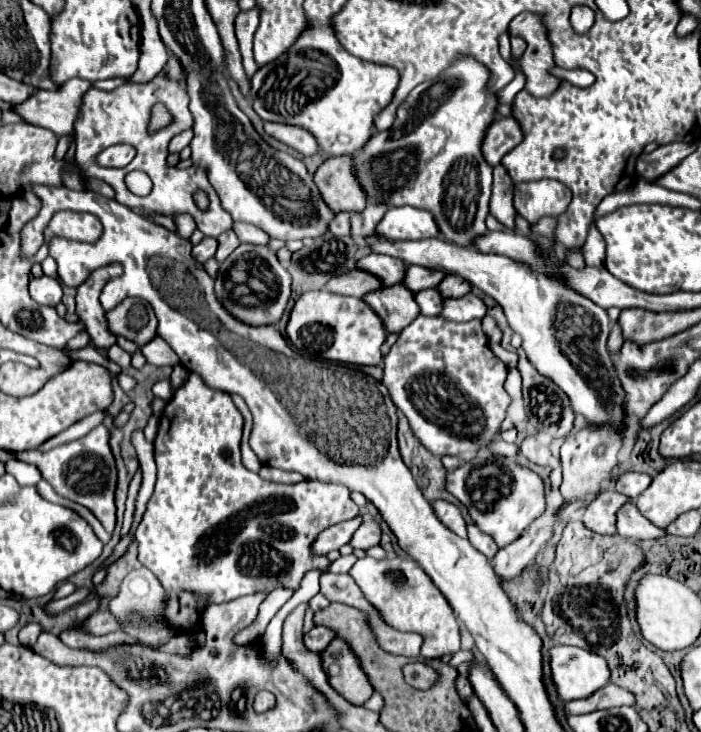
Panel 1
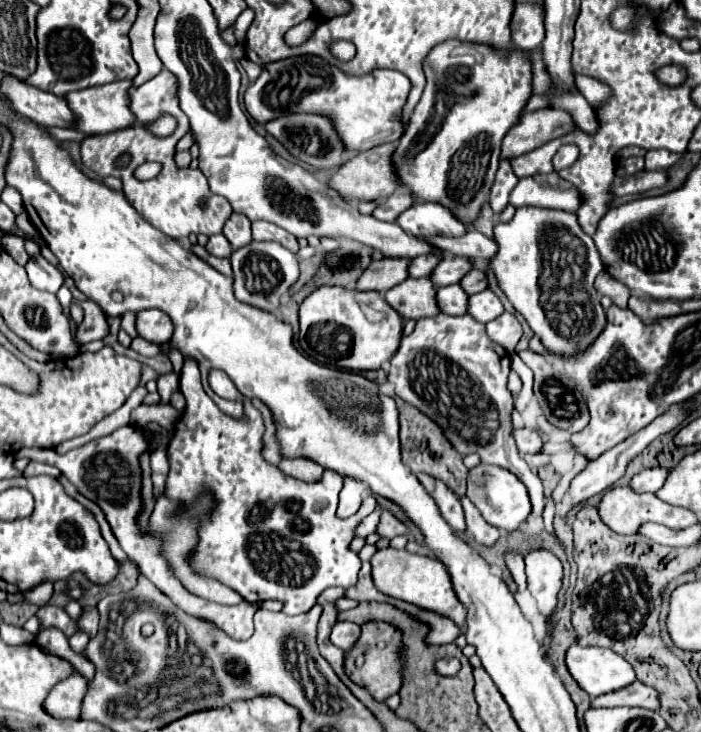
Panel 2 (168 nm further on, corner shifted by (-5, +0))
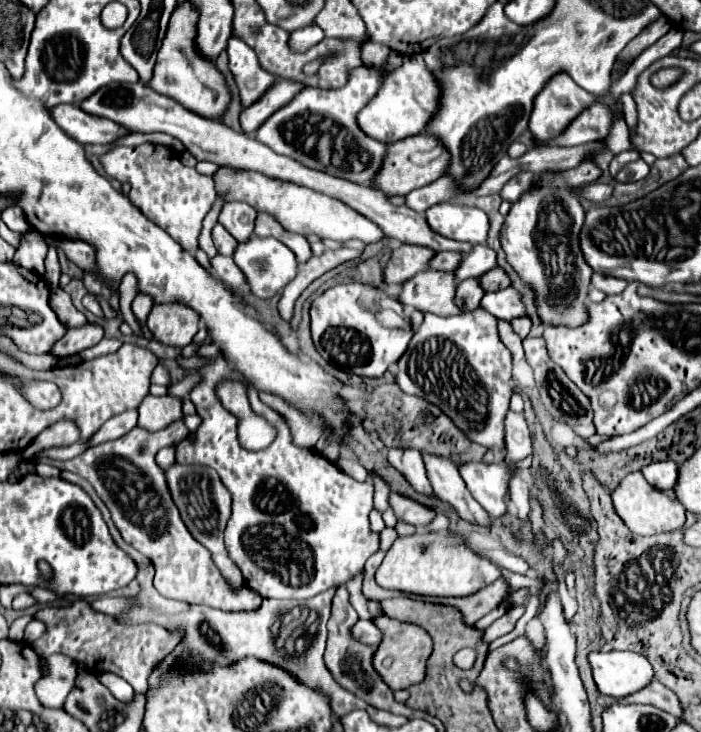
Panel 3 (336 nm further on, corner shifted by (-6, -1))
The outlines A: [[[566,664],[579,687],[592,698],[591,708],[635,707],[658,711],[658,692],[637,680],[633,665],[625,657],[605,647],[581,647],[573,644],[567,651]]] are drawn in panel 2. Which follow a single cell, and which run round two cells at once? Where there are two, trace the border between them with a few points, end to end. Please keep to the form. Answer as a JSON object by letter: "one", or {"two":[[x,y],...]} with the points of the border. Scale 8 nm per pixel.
{"A":{"two":[[636,680],[616,690],[605,692],[592,698]]}}

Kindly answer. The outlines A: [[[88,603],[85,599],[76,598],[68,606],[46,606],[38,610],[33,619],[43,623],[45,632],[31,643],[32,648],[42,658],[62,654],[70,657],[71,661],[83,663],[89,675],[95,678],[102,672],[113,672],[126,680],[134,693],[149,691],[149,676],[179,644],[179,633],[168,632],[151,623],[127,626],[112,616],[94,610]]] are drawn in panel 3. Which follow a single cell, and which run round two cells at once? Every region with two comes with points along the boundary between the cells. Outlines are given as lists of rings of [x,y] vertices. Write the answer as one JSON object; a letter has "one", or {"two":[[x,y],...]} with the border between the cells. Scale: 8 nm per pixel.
{"A":"one"}

